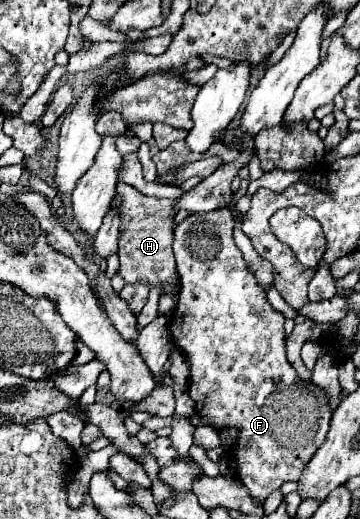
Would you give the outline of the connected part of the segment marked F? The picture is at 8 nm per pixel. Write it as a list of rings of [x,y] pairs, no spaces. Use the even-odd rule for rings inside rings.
[[[216,209],[216,211],[208,211],[208,213],[192,213],[188,215],[174,231],[174,257],[176,257],[176,271],[180,275],[180,293],[178,293],[178,307],[172,315],[170,321],[170,331],[172,331],[172,339],[176,343],[178,349],[182,349],[190,361],[190,397],[196,403],[196,413],[200,417],[204,417],[208,421],[208,425],[216,431],[222,429],[236,429],[236,441],[230,447],[228,455],[232,457],[232,461],[238,467],[240,479],[246,485],[246,489],[252,493],[252,497],[258,503],[264,503],[266,497],[276,491],[284,481],[298,481],[300,473],[304,471],[304,467],[308,465],[310,457],[316,453],[316,449],[324,443],[326,433],[328,433],[328,425],[330,425],[330,417],[332,417],[332,407],[330,407],[330,397],[324,389],[320,389],[314,383],[306,383],[298,377],[298,373],[294,371],[294,367],[288,363],[286,359],[286,351],[284,351],[284,315],[278,313],[264,295],[264,289],[258,285],[258,281],[254,279],[254,275],[248,271],[240,249],[234,243],[232,237],[232,229],[234,229],[234,219],[232,219],[232,211],[230,209]]]

